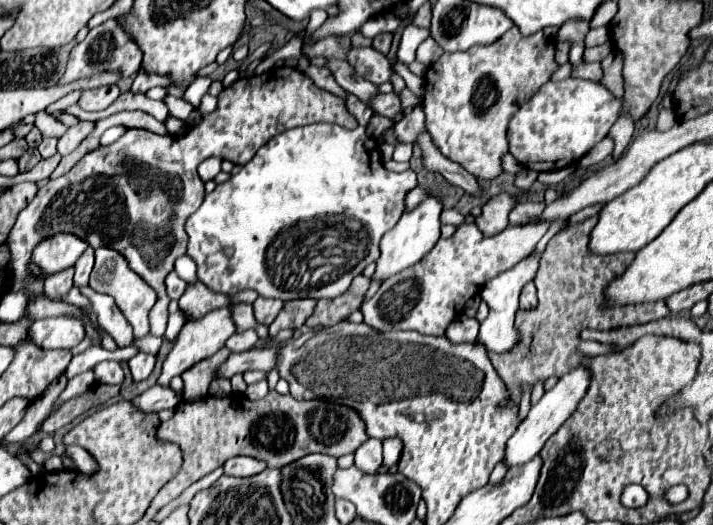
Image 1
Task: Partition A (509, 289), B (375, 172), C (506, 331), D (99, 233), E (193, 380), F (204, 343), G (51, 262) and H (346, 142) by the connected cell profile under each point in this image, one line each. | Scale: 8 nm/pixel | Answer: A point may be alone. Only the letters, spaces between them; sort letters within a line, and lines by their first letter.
A C
B H
D
E
F
G

